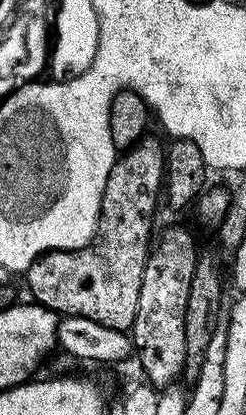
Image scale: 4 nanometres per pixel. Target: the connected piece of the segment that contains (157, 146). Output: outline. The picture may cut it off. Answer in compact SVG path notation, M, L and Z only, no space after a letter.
M147 133L134 147L128 147L114 158L107 185L103 189L101 215L97 218L97 232L93 234L93 240L78 251L47 251L44 255L37 256L23 275L30 293L33 294L30 295L32 302L57 312L61 317L87 318L88 321L95 321L124 333L132 328L139 305L139 285L145 268L145 257L151 250L149 218L153 215L157 195L159 199L163 191L166 150L164 142L161 144L153 133Z

